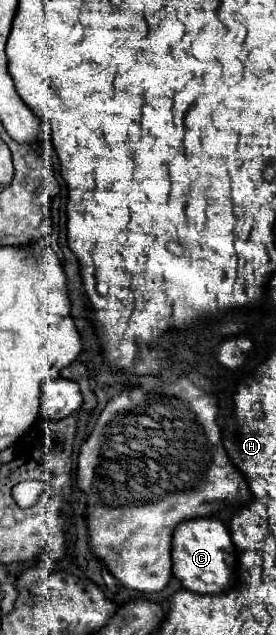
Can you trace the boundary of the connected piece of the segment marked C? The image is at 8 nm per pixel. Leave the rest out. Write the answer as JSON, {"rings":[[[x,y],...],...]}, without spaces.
{"rings":[[[200,517],[180,523],[172,535],[172,561],[174,575],[186,589],[194,593],[222,593],[234,585],[236,549],[226,525],[220,519]]]}

